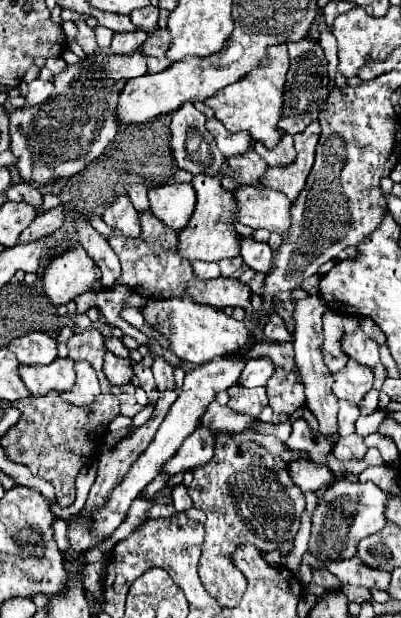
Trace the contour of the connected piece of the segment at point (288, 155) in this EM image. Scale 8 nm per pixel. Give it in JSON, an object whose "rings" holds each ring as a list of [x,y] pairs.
{"rings":[[[283,135],[283,139],[279,139],[279,143],[273,149],[267,149],[263,143],[255,143],[253,149],[257,151],[257,155],[267,163],[267,165],[291,165],[295,159],[295,149],[293,149],[293,137],[291,135]]]}

